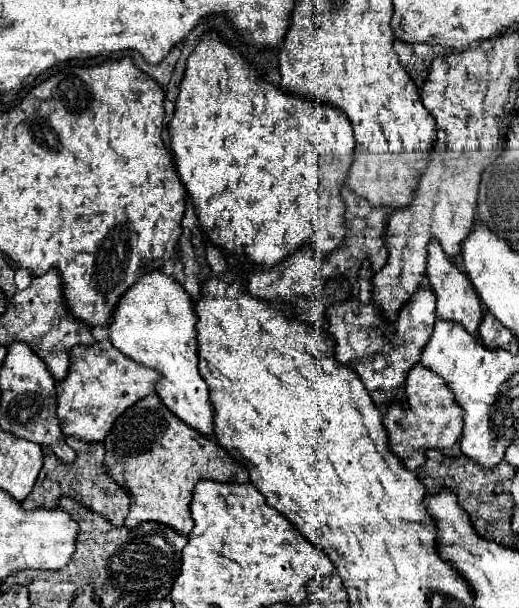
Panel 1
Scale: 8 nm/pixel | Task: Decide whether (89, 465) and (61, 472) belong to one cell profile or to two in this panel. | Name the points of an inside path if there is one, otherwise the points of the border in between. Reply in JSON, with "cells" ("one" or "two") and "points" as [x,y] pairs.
{"cells":"one","points":[[76,469]]}

